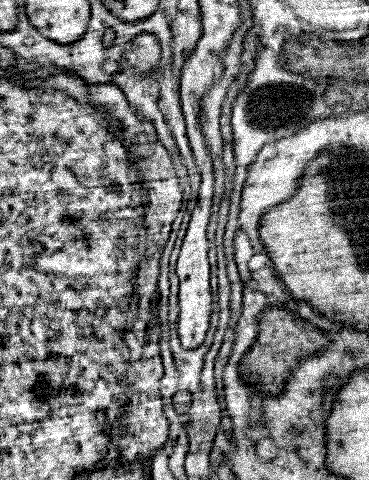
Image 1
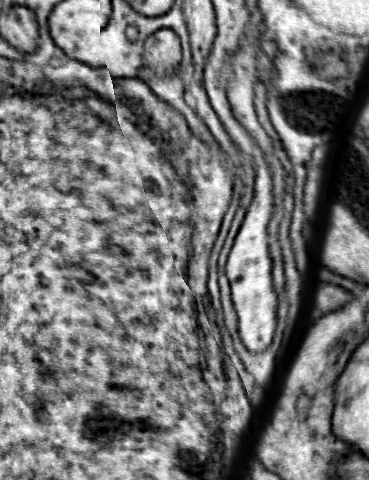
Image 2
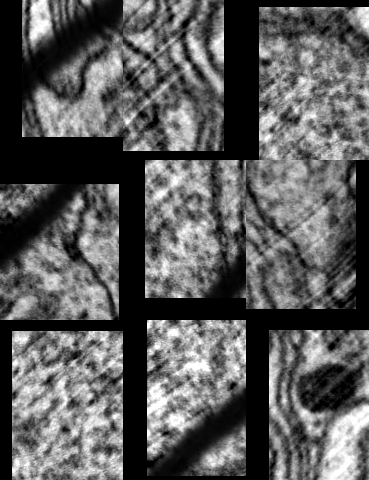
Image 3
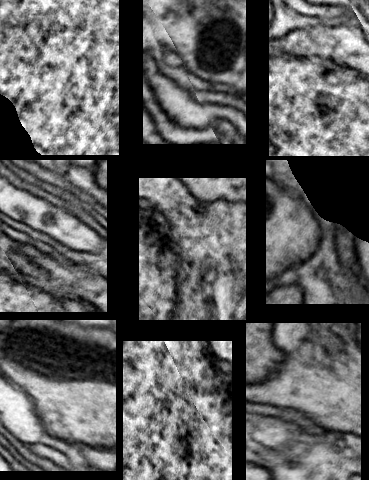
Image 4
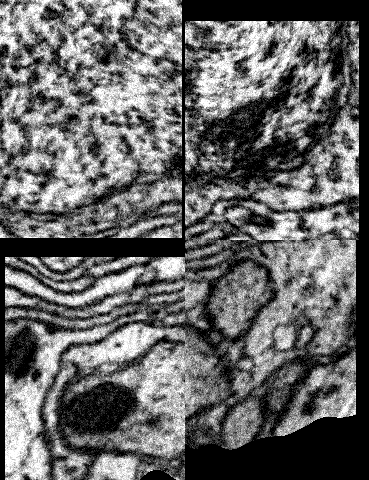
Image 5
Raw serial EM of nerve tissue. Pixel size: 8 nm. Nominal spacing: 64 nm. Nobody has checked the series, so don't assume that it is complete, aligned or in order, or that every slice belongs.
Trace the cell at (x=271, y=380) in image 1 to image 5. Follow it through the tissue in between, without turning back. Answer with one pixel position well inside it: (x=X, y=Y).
(x=234, y=305)

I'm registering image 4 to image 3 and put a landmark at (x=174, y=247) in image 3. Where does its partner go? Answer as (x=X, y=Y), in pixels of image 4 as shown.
(x=140, y=348)

